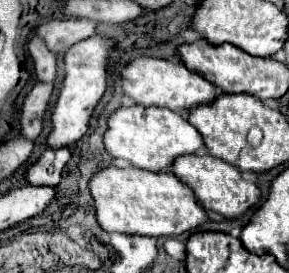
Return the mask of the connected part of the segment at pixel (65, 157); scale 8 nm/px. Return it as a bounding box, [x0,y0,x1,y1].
[26,147,72,185]

